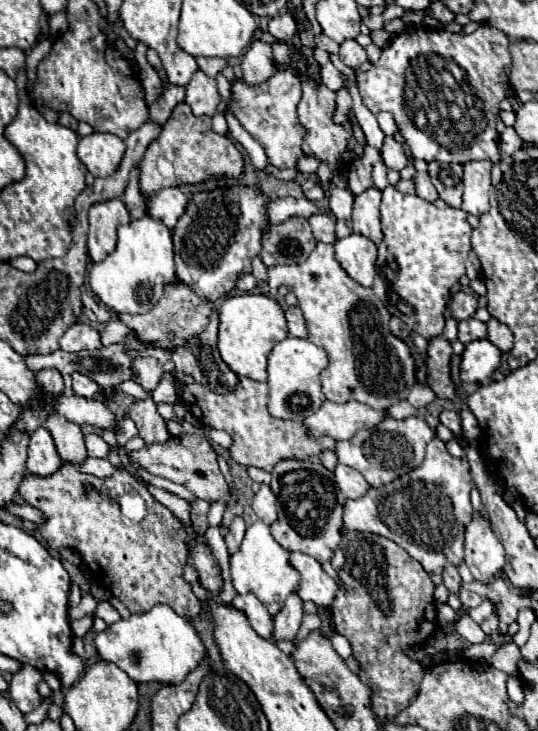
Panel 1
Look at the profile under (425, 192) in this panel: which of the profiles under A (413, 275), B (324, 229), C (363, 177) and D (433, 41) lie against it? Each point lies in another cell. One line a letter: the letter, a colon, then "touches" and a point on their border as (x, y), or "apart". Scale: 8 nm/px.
A: touches (423, 198)
B: apart
C: apart
D: touches (421, 159)

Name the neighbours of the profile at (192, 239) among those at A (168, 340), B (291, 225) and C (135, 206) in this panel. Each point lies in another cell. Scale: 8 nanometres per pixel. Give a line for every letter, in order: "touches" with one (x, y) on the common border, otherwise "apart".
A: touches (196, 292)
B: touches (262, 239)
C: apart

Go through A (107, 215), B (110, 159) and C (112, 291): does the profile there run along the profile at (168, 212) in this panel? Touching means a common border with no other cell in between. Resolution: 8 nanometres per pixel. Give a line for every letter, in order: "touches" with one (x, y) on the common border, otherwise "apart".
A: apart
B: apart
C: touches (159, 219)

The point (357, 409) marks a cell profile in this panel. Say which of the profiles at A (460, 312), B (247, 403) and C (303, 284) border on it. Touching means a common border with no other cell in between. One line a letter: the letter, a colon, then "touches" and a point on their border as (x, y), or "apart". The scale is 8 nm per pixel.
A: apart
B: touches (316, 437)
C: touches (358, 402)

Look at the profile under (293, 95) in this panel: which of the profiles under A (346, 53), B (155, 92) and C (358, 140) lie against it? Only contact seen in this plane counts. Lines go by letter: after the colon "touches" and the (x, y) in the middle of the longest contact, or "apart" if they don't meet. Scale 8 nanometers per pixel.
A: apart
B: apart
C: apart

